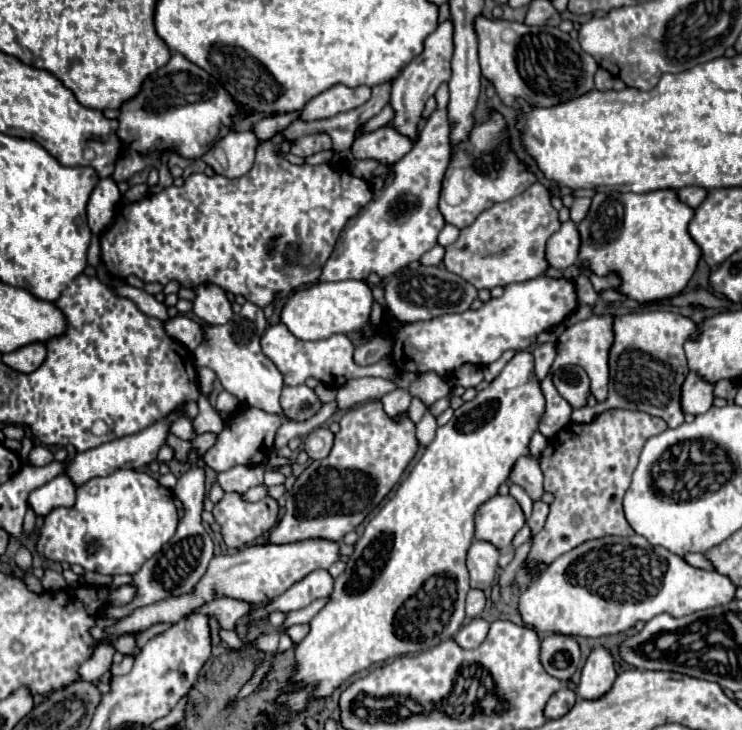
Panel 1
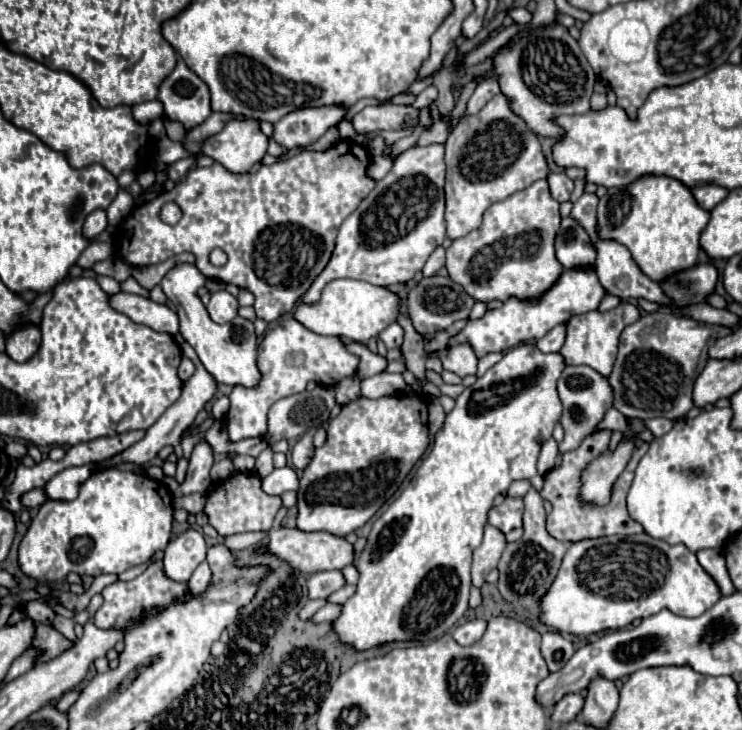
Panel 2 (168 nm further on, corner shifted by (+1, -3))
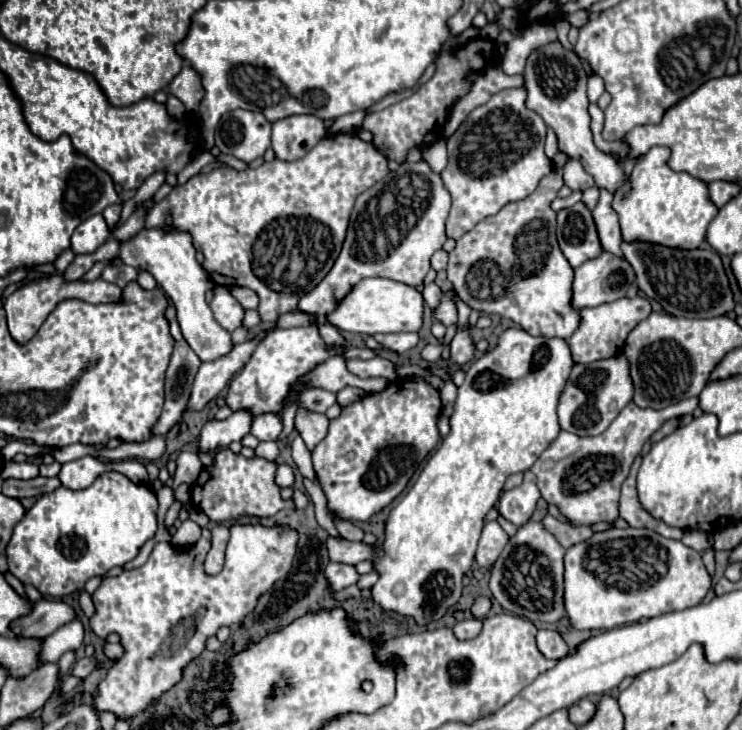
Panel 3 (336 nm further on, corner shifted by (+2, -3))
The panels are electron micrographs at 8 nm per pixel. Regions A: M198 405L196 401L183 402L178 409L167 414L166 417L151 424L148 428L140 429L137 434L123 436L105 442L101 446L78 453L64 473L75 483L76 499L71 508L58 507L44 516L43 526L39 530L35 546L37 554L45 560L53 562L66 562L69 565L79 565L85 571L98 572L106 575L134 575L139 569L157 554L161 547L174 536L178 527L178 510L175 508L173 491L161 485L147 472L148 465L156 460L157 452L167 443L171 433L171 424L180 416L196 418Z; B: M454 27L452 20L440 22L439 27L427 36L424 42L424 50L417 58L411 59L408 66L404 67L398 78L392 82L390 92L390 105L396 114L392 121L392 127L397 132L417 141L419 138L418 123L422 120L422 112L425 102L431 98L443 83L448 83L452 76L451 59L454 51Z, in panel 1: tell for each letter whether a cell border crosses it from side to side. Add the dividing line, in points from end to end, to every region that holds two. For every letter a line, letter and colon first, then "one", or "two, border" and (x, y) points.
A: two, border (146, 470), (121, 468), (104, 476), (91, 477), (76, 487)
B: one

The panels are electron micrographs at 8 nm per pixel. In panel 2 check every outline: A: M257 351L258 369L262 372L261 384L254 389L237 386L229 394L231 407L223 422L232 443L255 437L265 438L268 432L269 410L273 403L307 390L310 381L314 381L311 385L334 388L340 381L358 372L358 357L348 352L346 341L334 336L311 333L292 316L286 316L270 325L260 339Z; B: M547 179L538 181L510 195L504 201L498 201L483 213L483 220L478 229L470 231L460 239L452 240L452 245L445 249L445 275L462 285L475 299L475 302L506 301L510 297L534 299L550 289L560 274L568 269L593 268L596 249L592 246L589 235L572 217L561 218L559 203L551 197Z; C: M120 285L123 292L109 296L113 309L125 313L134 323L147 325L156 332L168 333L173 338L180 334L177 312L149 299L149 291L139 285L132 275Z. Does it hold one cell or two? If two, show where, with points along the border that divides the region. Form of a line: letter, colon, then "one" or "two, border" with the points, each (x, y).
A: one
B: two, border (561, 218), (559, 229), (554, 238), (554, 253), (555, 258), (564, 270)
C: two, border (123, 292), (132, 292), (148, 298)

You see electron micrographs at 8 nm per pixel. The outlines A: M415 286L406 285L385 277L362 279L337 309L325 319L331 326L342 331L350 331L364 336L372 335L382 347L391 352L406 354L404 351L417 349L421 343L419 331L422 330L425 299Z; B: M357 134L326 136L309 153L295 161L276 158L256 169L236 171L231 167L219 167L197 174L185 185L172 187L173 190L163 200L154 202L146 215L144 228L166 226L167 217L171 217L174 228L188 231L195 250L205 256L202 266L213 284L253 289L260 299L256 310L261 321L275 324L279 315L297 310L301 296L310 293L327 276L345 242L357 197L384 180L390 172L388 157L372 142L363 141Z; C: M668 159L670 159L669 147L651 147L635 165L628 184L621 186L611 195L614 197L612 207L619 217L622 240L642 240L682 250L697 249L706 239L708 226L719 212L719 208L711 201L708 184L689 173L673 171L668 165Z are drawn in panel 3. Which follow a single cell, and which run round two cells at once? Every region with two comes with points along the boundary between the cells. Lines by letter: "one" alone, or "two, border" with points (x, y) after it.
A: two, border (418, 333), (416, 331), (376, 332), (373, 335)
B: one
C: one

